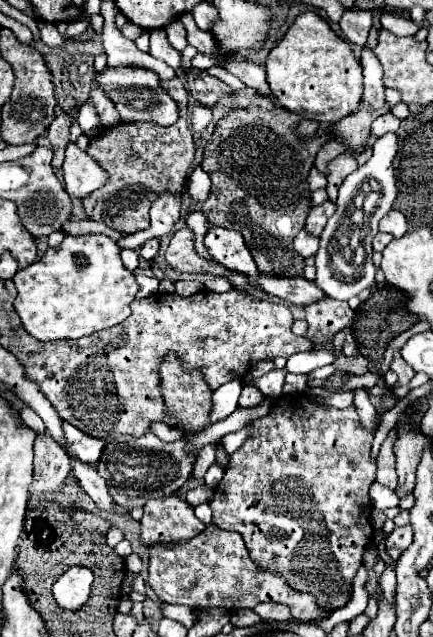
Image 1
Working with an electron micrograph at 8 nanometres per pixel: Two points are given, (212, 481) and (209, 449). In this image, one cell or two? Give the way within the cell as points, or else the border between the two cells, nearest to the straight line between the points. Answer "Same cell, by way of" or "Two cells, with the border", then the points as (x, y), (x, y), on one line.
Two cells, with the border (204, 477), (209, 467), (216, 462)

